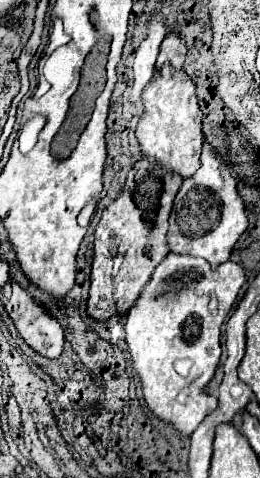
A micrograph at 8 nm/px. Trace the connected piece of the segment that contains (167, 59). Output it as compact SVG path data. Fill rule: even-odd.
M167 34L167 38L161 44L161 52L157 58L157 68L161 70L163 64L171 64L177 70L183 70L183 60L185 60L187 48L185 42L177 34Z

